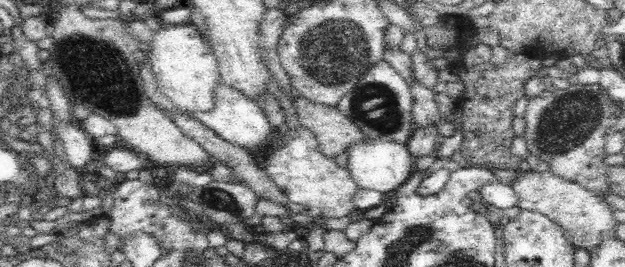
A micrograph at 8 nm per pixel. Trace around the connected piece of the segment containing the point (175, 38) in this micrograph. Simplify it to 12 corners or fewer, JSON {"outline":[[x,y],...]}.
{"outline":[[194,26],[153,34],[160,92],[191,115],[215,104],[219,63]]}

